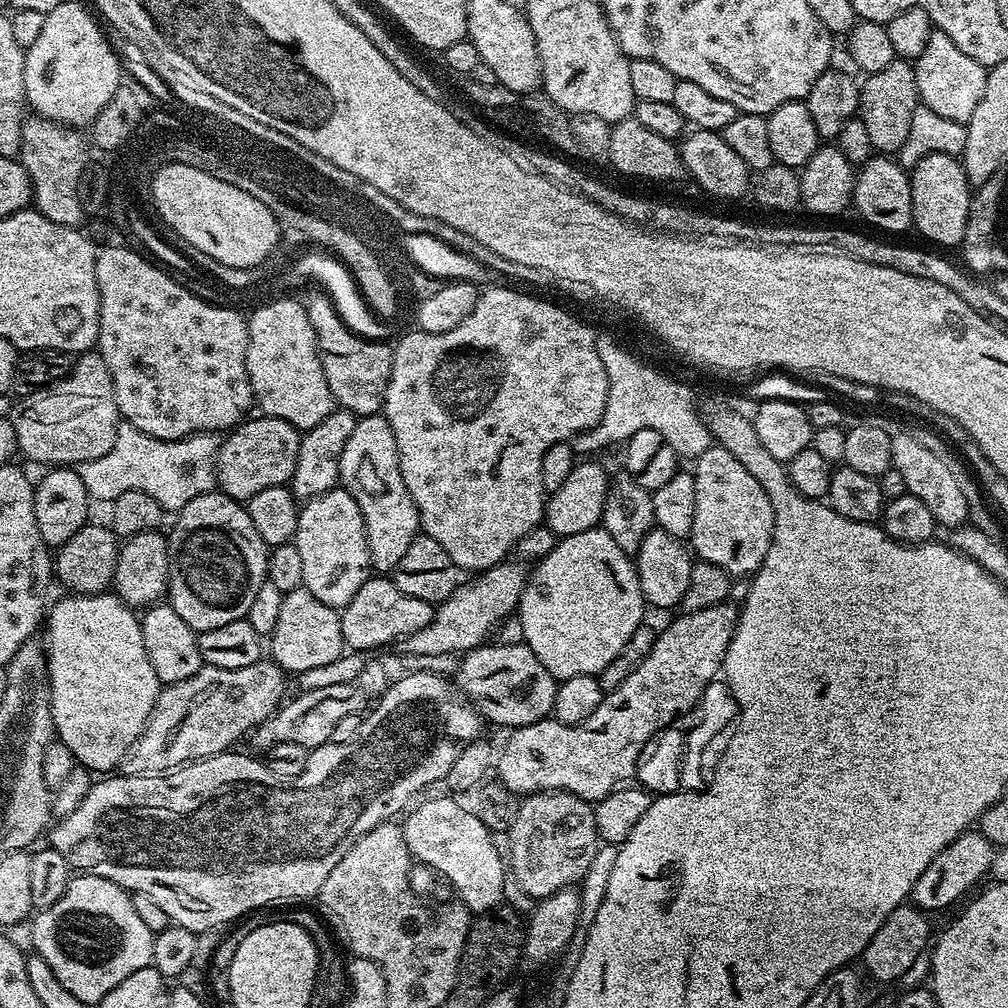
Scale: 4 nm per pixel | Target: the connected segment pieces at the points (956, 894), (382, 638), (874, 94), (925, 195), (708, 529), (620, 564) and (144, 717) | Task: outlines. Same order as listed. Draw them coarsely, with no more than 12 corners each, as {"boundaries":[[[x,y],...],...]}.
{"boundaries":[[[962,833],[914,882],[928,914],[962,899],[991,873],[996,848]],[[376,574],[339,609],[342,638],[366,654],[431,622],[434,605]],[[895,59],[859,85],[858,118],[880,154],[899,153],[918,103]],[[926,154],[911,168],[912,223],[960,246],[974,193],[963,163]],[[719,446],[694,460],[690,548],[733,578],[770,550],[774,510]],[[604,527],[531,569],[523,643],[561,681],[599,677],[645,623]],[[119,596],[47,609],[52,727],[108,774],[162,685]]]}

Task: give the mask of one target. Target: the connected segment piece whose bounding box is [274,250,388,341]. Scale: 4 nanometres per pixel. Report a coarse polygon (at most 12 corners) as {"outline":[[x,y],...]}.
{"outline":[[308,250],[275,276],[275,293],[308,282],[328,293],[353,333],[387,339],[348,268]]}

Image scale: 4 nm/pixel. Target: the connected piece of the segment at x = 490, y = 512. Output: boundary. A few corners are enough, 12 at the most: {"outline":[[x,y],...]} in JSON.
{"outline":[[488,286],[392,348],[382,415],[468,574],[543,521],[542,454],[603,416],[564,308]]}

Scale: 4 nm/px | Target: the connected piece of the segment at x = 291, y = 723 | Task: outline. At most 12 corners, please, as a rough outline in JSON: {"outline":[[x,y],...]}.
{"outline":[[356,682],[301,691],[251,733],[261,750],[331,741],[365,711]]}

